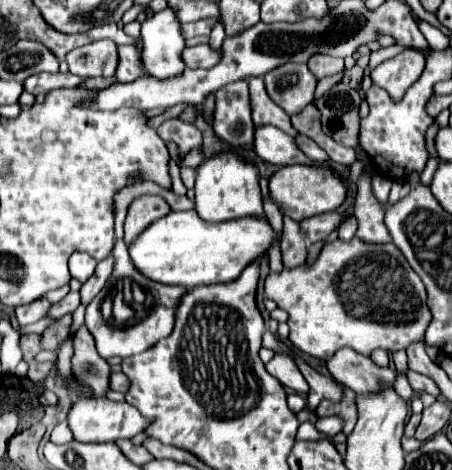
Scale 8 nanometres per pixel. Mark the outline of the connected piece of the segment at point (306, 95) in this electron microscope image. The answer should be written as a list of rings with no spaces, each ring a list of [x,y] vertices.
[[[289,62],[277,66],[263,76],[267,94],[279,104],[287,114],[301,112],[309,102],[313,102],[317,78],[307,68],[307,64]]]

